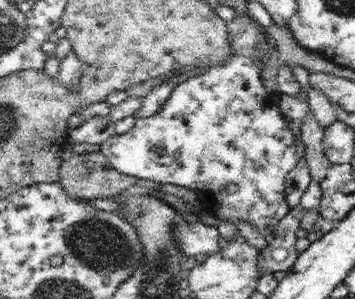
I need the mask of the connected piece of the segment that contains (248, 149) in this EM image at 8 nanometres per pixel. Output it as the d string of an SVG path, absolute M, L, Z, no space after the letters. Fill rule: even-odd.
M232 51L229 55L225 56L220 62L215 62L208 67L208 70L200 75L190 77L182 83L178 83L173 90L173 93L167 98L167 101L161 106L158 114L150 117L141 117L136 120L135 126L127 133L113 134L109 139L106 139L100 144L100 151L103 155L119 170L121 173L132 176L138 181L147 179L153 181L157 185L181 185L181 187L189 187L189 189L207 191L213 194L216 199L216 215L219 218L231 218L233 223L237 223L237 219L245 219L254 223L257 229L262 234L273 232L274 227L277 225L282 215L289 211L289 203L285 194L283 193L285 175L293 171L299 161L301 161L301 153L299 153L299 137L302 135L302 129L295 129L291 121L287 121L281 113L281 108L269 95L270 89L263 85L261 80L261 66L258 61L248 56L233 55Z

